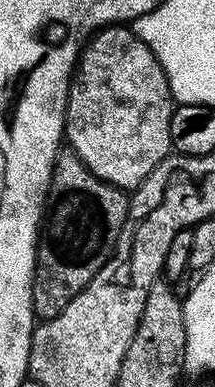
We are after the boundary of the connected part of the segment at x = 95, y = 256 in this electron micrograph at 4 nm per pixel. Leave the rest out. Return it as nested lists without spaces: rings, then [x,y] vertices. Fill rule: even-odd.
[[[72,150],[59,151],[54,169],[52,170],[52,178],[50,179],[50,189],[46,192],[46,203],[42,213],[42,222],[38,233],[38,254],[34,265],[34,285],[32,286],[32,298],[34,299],[34,315],[39,321],[51,320],[60,314],[60,310],[64,310],[64,306],[68,306],[68,302],[72,302],[72,298],[76,298],[76,294],[80,294],[80,290],[84,290],[88,286],[88,282],[92,282],[92,278],[96,278],[96,274],[114,255],[114,249],[118,247],[118,239],[122,233],[122,227],[126,221],[126,215],[130,212],[130,202],[127,193],[121,188],[112,186],[108,182],[104,182],[100,178],[96,178],[96,174],[92,174],[92,170],[88,170],[88,166],[84,166],[84,162]]]

